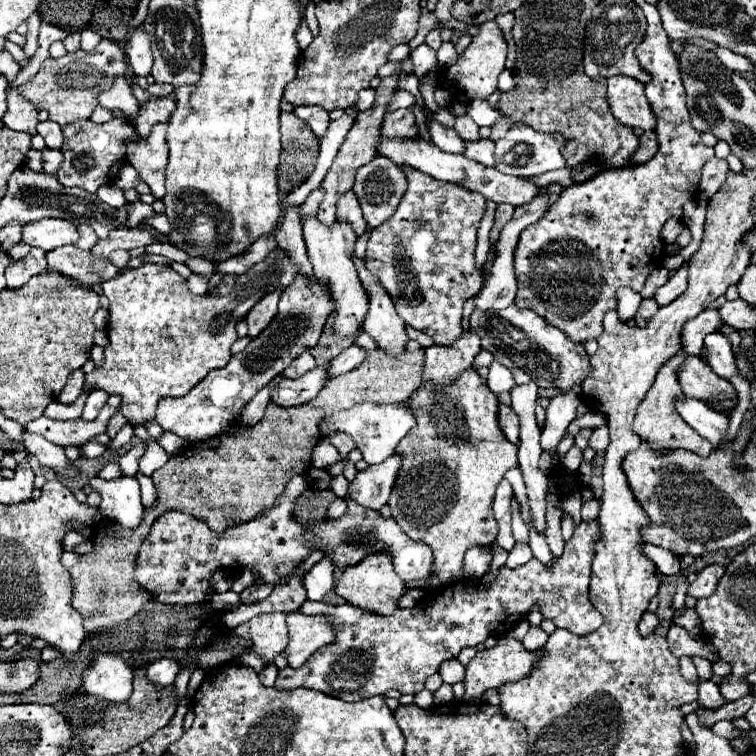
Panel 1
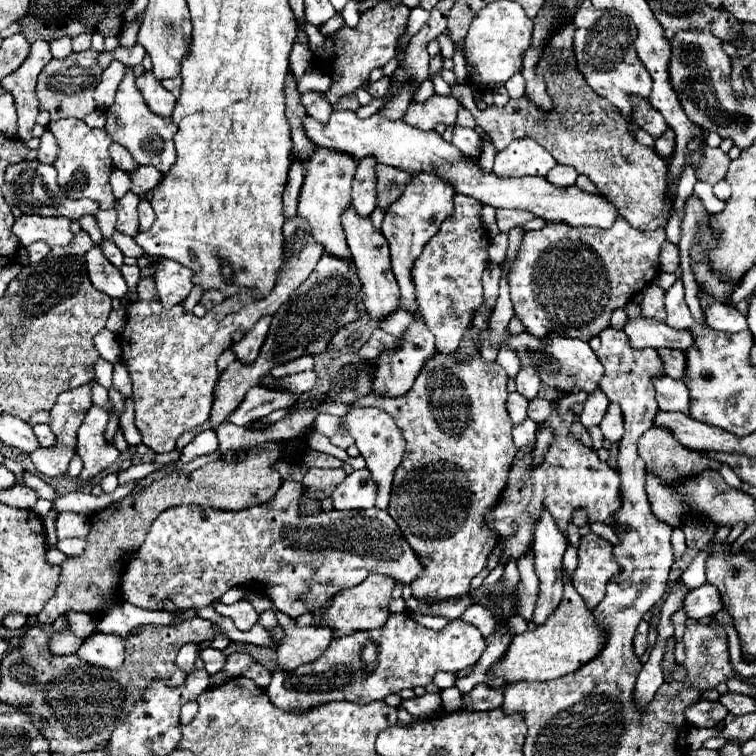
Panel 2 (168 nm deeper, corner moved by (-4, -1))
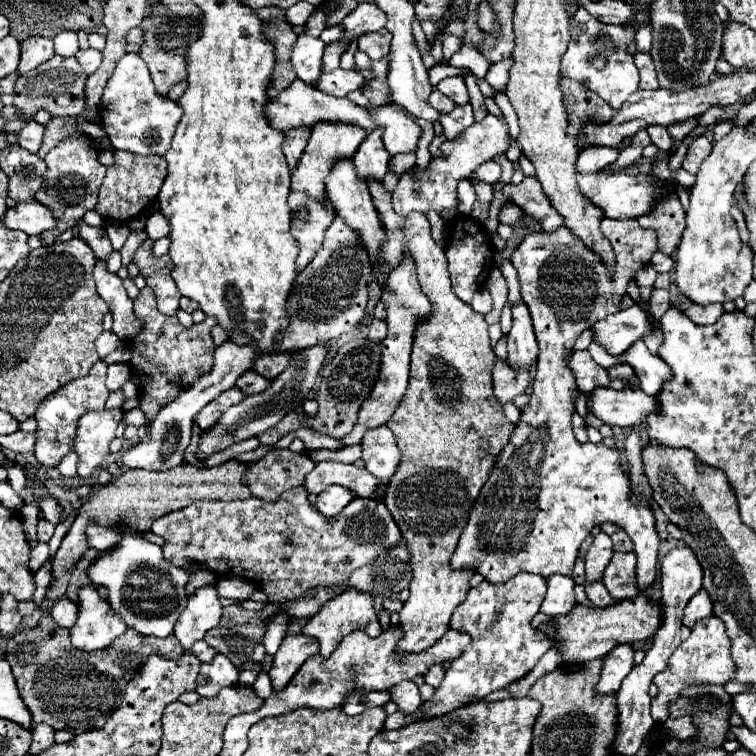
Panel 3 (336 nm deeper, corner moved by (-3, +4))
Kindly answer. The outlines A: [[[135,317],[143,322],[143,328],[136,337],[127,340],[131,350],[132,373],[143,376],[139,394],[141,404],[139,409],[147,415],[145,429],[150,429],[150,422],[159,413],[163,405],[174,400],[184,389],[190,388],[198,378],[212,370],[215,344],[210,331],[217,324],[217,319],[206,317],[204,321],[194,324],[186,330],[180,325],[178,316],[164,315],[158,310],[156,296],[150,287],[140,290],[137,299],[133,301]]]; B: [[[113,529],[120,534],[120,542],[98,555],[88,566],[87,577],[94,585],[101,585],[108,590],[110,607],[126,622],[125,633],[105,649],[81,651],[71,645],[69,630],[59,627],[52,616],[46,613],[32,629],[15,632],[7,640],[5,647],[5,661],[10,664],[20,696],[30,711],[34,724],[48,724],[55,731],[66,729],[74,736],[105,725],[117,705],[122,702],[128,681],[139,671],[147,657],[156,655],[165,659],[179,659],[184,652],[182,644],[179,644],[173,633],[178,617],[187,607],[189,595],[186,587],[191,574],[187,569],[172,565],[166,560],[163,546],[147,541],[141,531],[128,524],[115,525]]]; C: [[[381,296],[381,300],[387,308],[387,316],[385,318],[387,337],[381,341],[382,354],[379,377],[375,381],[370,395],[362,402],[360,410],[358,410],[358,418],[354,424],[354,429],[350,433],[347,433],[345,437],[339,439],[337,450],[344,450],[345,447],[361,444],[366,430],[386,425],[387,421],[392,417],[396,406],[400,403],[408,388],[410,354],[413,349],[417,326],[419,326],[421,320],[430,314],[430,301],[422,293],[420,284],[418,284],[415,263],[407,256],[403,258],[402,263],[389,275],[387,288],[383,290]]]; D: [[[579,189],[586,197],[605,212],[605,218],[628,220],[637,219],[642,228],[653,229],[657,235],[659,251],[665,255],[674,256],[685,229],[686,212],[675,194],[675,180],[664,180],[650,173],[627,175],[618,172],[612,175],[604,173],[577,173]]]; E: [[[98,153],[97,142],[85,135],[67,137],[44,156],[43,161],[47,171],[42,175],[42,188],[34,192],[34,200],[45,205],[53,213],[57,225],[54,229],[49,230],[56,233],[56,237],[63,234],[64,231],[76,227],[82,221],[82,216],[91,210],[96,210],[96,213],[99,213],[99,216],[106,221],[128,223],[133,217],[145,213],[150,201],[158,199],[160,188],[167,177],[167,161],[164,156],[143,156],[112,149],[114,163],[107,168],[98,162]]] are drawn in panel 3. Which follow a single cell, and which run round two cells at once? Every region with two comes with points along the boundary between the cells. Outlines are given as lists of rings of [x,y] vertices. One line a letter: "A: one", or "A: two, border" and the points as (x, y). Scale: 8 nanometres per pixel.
A: one
B: two, border (127, 628), (130, 627), (143, 634), (161, 637), (172, 634)
C: one
D: two, border (674, 192), (668, 193), (650, 212), (636, 218)
E: two, border (107, 168), (98, 189), (97, 202), (93, 206), (94, 209)

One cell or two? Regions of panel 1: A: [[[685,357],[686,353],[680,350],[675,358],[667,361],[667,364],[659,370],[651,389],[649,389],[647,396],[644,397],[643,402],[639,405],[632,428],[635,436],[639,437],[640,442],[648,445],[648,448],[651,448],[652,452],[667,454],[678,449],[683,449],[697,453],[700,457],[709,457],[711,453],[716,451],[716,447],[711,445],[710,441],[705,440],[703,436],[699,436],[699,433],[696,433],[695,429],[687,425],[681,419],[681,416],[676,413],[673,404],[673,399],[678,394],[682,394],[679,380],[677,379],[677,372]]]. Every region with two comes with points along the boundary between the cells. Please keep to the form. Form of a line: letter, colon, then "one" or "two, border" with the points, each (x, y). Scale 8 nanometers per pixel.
A: one

